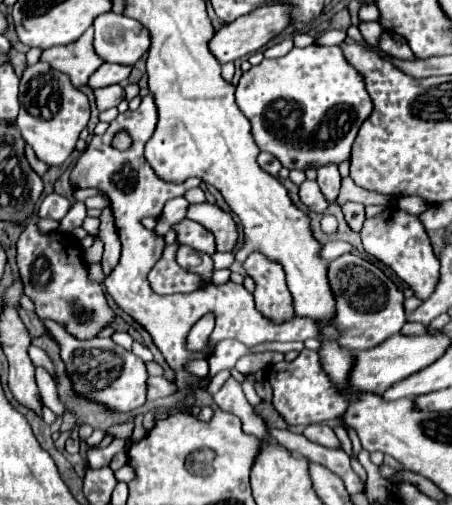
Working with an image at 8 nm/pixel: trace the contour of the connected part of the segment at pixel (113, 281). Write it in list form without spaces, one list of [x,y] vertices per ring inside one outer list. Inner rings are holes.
[[[152,95],[142,97],[142,103],[136,111],[126,111],[120,113],[108,127],[108,131],[102,137],[92,137],[92,141],[88,143],[86,151],[80,155],[76,167],[72,169],[70,175],[70,183],[72,187],[96,187],[108,193],[110,197],[110,207],[114,213],[114,225],[122,243],[122,253],[120,253],[120,261],[114,267],[114,271],[106,277],[104,285],[106,285],[106,293],[114,299],[114,303],[126,311],[136,323],[140,323],[152,337],[154,345],[160,349],[160,353],[164,355],[168,367],[174,371],[174,383],[178,387],[178,391],[186,391],[188,395],[184,397],[182,405],[178,405],[178,409],[186,409],[190,411],[194,407],[194,393],[202,381],[202,377],[192,375],[186,365],[194,359],[206,359],[210,351],[214,351],[214,347],[224,341],[224,339],[236,339],[240,343],[244,343],[246,347],[254,347],[260,345],[264,341],[306,341],[306,339],[322,339],[322,323],[310,317],[300,317],[294,315],[292,319],[284,321],[284,323],[274,323],[272,319],[264,317],[256,305],[254,305],[254,295],[244,287],[238,285],[234,281],[216,285],[212,283],[212,257],[210,255],[200,255],[194,253],[192,247],[180,247],[178,251],[178,263],[182,269],[200,275],[202,283],[196,291],[192,293],[174,293],[174,295],[158,295],[152,291],[150,281],[148,281],[148,273],[152,271],[152,267],[156,265],[156,261],[162,257],[162,251],[166,247],[164,237],[158,235],[156,231],[148,231],[142,225],[144,217],[158,217],[162,213],[162,207],[166,201],[170,201],[172,197],[184,195],[190,187],[198,187],[202,181],[196,177],[186,179],[180,185],[172,185],[172,183],[164,183],[162,179],[156,177],[156,173],[152,171],[152,167],[146,163],[144,159],[144,143],[152,137],[154,129],[156,129],[156,103],[152,99]],[[118,129],[126,129],[132,135],[132,147],[124,153],[118,153],[116,149],[110,147],[110,141],[114,137],[114,133]],[[212,311],[216,315],[216,327],[208,339],[208,351],[190,351],[188,345],[188,333],[192,329],[192,325],[204,315]]]

